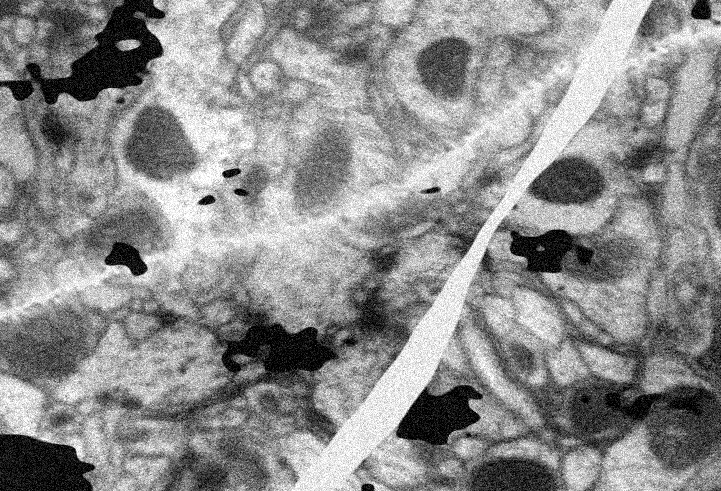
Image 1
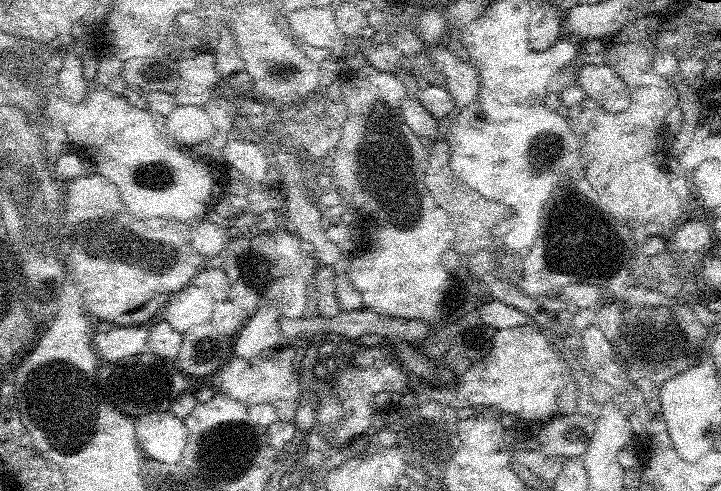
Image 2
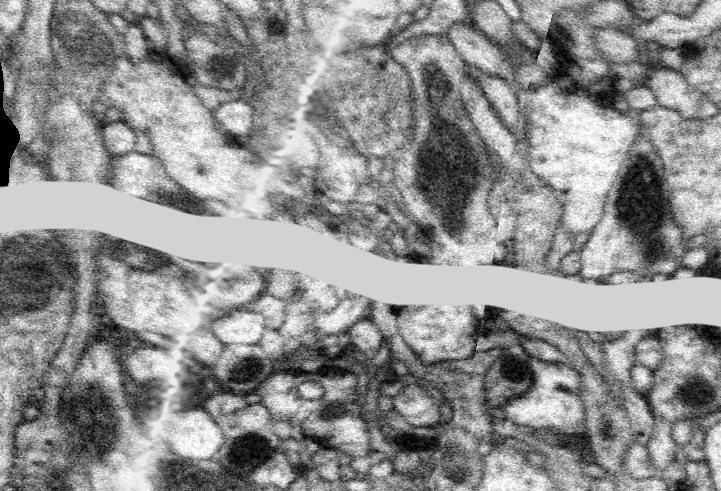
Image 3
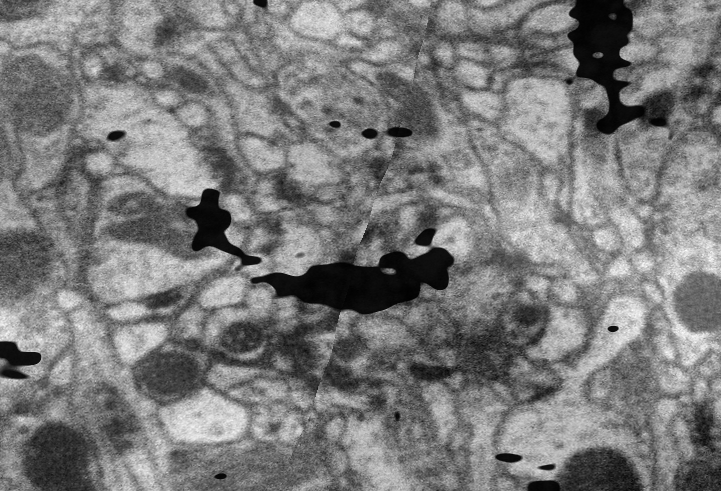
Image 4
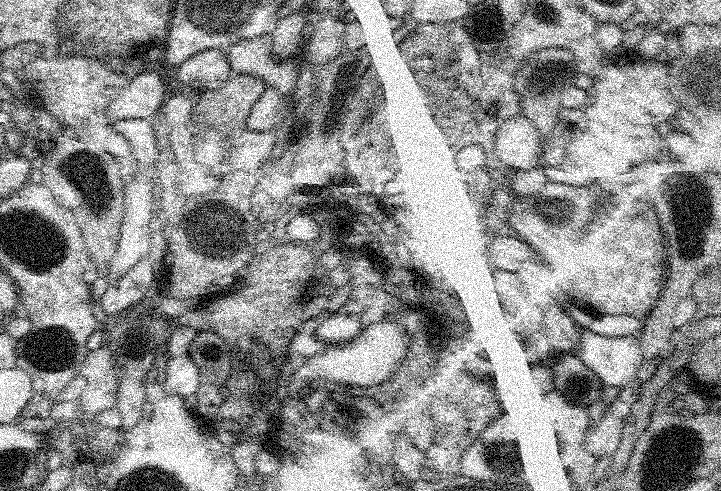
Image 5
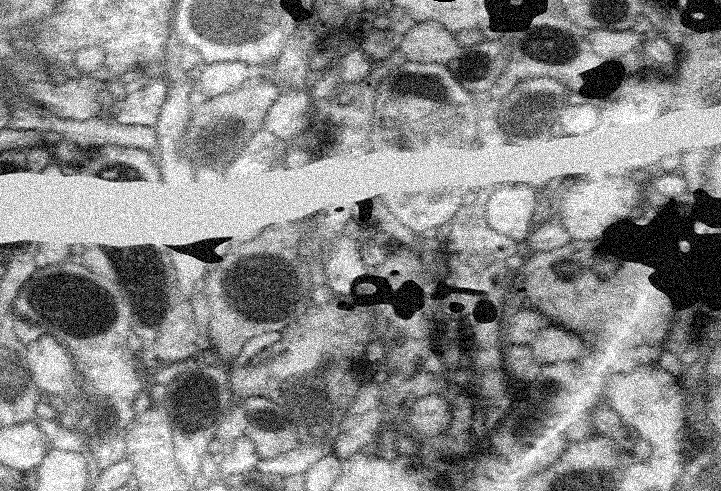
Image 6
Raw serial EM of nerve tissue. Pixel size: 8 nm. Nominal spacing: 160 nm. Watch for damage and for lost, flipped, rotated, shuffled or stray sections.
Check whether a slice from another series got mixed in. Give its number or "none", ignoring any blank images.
none

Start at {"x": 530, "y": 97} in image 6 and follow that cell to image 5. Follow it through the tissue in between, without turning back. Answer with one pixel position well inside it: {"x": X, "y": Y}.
{"x": 536, "y": 86}

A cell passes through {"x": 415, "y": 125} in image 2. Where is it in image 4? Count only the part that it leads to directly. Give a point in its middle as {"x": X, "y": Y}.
{"x": 486, "y": 104}

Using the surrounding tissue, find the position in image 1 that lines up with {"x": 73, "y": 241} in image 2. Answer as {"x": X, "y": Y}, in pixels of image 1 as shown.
{"x": 652, "y": 261}

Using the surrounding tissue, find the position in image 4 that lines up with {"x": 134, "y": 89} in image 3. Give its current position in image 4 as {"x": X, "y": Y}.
{"x": 98, "y": 115}

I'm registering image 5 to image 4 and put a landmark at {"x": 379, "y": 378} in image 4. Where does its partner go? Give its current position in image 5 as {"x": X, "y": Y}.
{"x": 360, "y": 414}

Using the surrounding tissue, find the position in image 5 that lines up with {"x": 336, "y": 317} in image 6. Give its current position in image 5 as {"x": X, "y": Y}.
{"x": 281, "y": 260}

